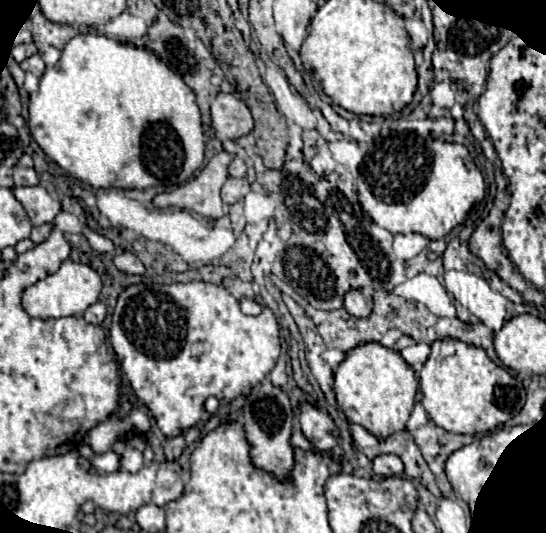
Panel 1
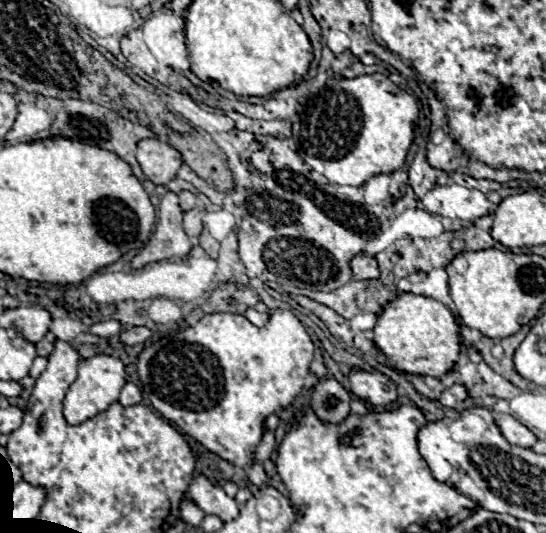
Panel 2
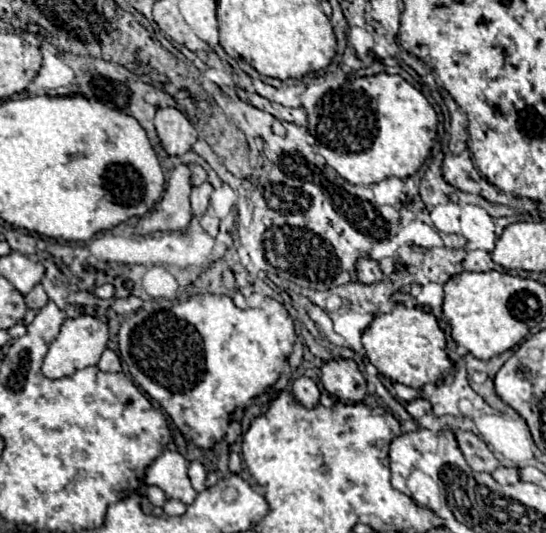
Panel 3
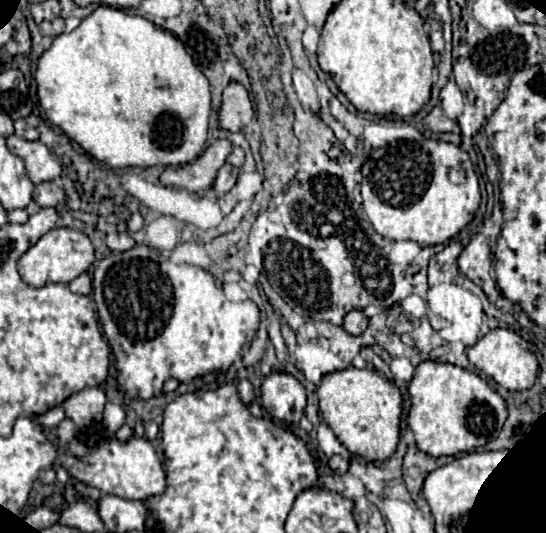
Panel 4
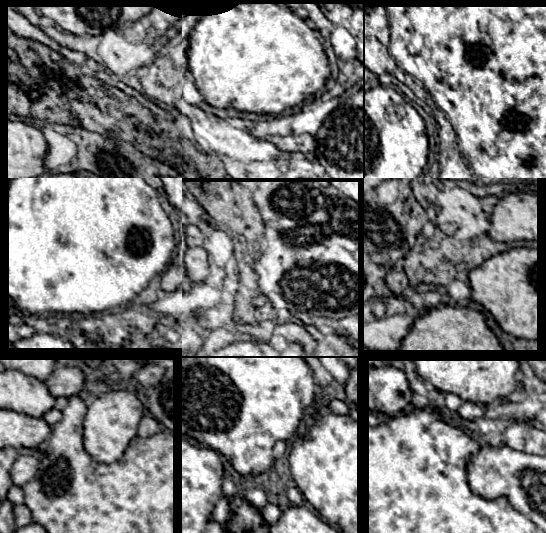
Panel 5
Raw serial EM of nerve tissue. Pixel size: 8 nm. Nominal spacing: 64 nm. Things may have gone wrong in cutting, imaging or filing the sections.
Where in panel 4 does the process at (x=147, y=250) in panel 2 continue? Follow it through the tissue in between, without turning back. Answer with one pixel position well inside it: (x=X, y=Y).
(x=200, y=175)

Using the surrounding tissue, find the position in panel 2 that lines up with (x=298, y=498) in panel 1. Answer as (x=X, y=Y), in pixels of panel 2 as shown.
(x=393, y=465)

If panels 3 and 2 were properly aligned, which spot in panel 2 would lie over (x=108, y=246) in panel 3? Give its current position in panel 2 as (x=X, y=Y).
(x=111, y=283)

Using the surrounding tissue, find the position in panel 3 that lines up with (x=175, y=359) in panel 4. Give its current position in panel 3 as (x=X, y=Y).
(x=227, y=390)

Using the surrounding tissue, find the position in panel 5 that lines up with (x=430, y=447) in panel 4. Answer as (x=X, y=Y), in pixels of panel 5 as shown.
(x=524, y=332)

